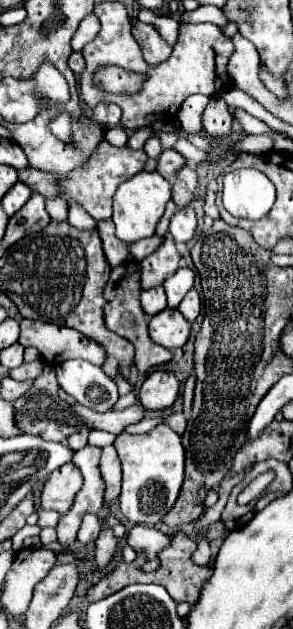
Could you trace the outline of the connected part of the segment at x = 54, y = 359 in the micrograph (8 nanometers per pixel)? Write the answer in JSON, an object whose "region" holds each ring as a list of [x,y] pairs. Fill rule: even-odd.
{"region":[[[22,319],[20,329],[20,345],[36,347],[48,365],[58,365],[68,359],[86,359],[94,365],[104,365],[106,361],[102,345],[84,337],[76,329],[32,319]]]}

